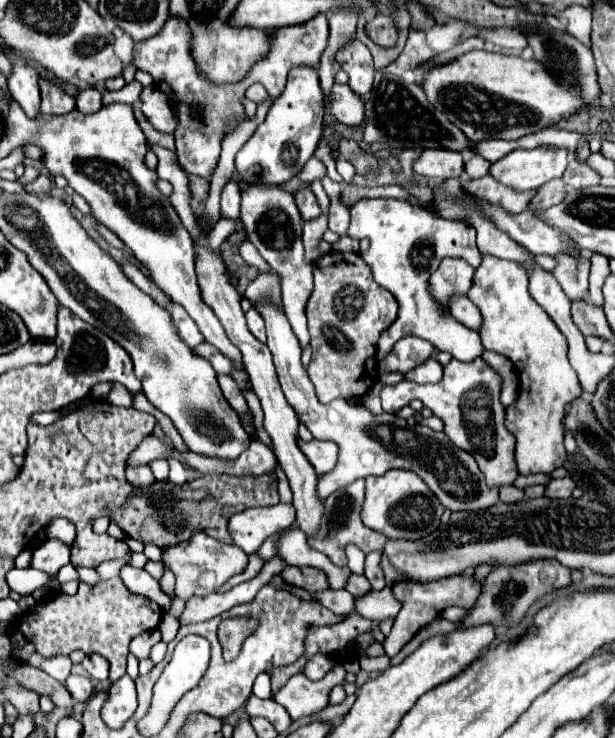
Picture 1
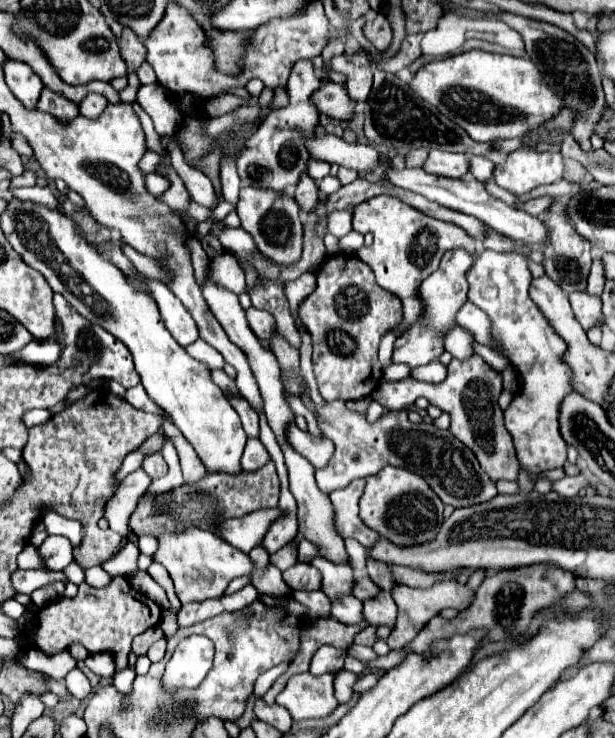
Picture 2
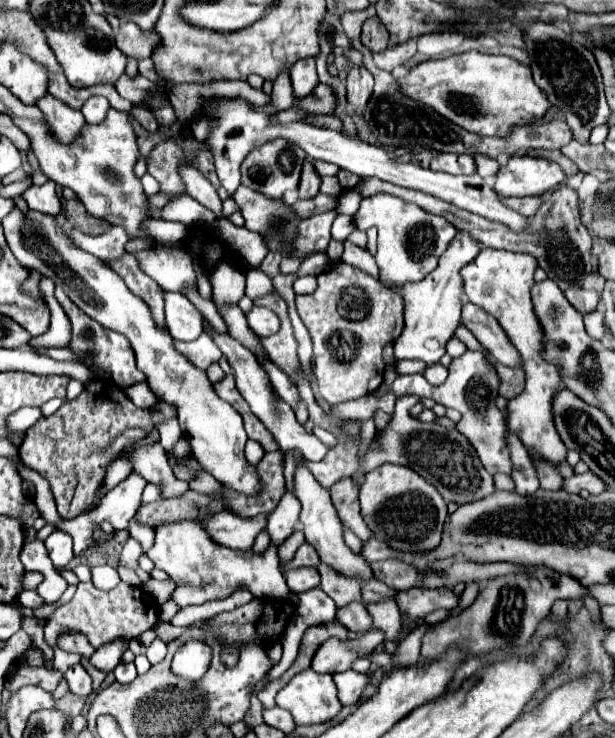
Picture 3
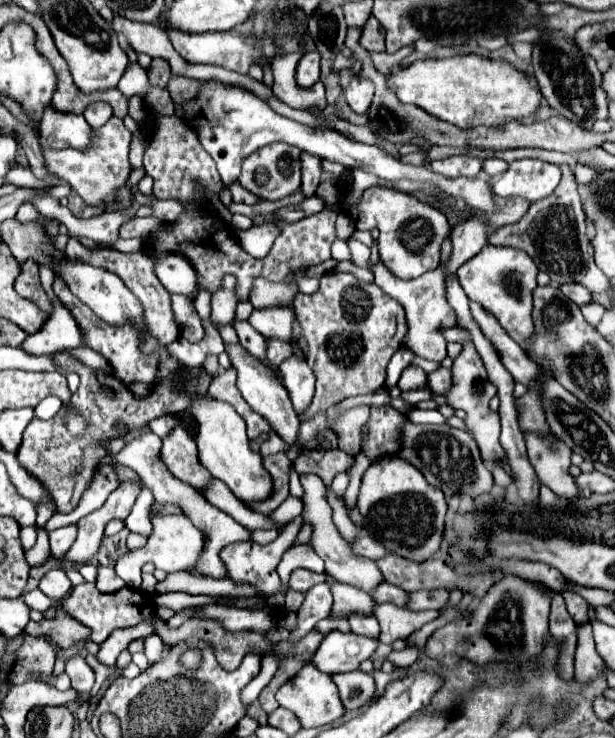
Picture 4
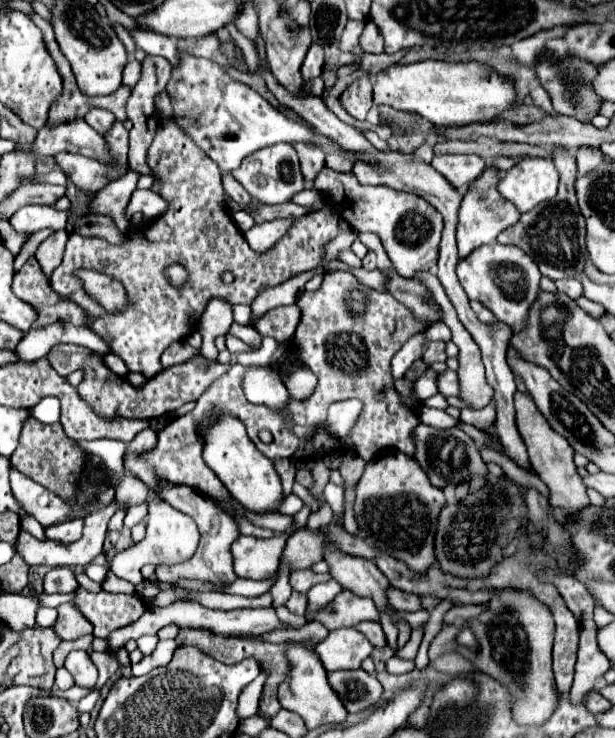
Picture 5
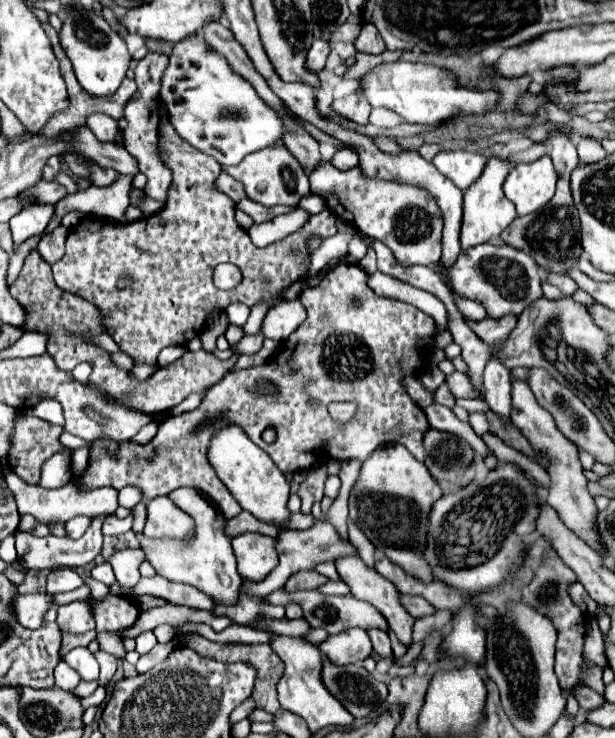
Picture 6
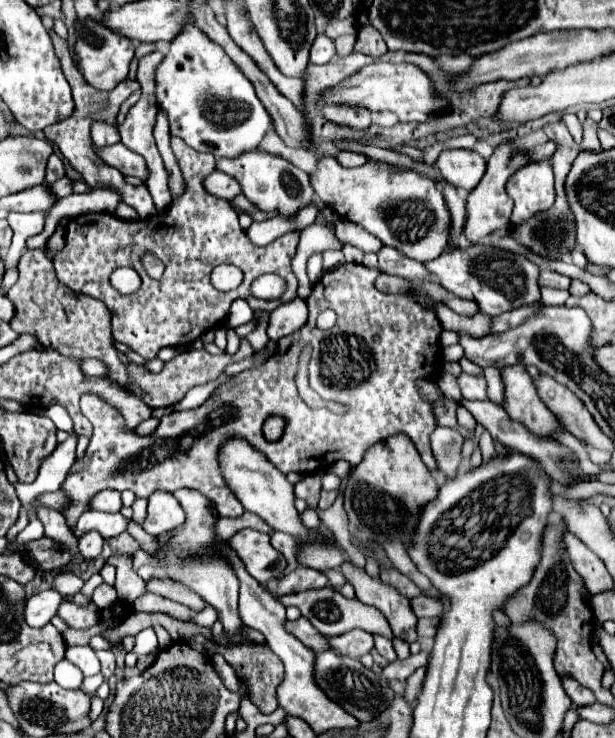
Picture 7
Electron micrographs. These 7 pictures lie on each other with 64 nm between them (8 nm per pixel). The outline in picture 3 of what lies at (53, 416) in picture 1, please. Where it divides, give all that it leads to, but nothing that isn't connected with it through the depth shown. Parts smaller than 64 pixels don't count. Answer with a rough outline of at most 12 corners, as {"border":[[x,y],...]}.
{"border":[[20,408],[8,416],[8,440],[18,448],[16,434],[38,418],[38,408]]}

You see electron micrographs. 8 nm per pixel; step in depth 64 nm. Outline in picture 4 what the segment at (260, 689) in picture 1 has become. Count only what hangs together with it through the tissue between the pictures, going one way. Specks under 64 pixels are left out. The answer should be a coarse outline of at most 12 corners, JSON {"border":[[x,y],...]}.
{"border":[[332,586],[310,588],[298,610],[290,642],[298,642],[318,620],[328,618]]}

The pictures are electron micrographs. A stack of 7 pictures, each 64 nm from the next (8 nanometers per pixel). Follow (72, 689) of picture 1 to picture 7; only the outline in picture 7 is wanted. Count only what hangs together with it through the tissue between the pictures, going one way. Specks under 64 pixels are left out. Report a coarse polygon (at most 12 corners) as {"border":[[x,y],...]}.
{"border":[[70,646],[66,658],[84,672],[100,672],[98,656],[90,646]]}

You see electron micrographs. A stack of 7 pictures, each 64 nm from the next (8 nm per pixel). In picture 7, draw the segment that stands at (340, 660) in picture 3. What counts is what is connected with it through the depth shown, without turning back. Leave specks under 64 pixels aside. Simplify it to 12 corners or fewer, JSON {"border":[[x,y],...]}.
{"border":[[364,630],[330,638],[332,650],[360,658],[374,648]]}

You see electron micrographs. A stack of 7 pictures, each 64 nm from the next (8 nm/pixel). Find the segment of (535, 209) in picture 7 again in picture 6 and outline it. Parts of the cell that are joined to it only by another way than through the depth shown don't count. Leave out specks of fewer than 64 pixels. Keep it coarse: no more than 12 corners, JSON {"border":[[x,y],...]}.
{"border":[[550,156],[518,164],[504,194],[518,216],[544,208],[554,196]]}

